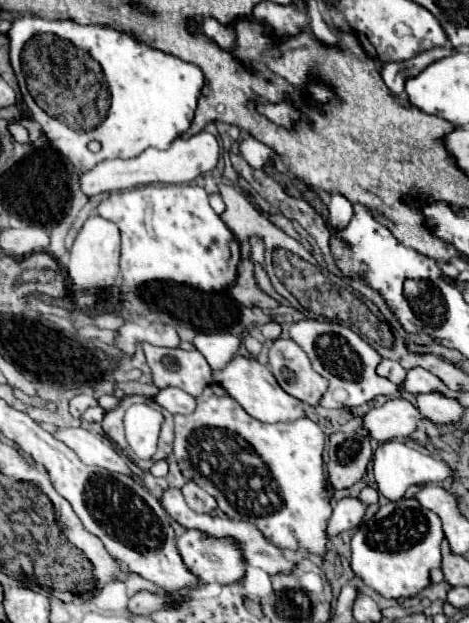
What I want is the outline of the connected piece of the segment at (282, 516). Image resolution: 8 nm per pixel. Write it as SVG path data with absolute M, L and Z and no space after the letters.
M215 384L207 386L203 394L197 398L197 408L187 416L175 416L175 440L173 440L173 456L181 468L181 474L201 486L205 492L213 494L213 482L205 478L197 468L191 466L189 460L189 436L193 430L199 428L221 428L231 430L233 434L239 434L245 438L253 450L261 456L261 460L267 464L273 482L277 486L277 498L271 504L271 508L263 508L265 512L247 512L247 522L253 522L259 532L277 548L287 550L299 550L305 548L313 554L323 554L327 536L325 536L325 524L329 520L331 512L331 492L325 490L325 470L323 470L323 432L321 428L309 420L299 418L293 422L277 422L277 424L265 424L255 418L251 418L229 394L215 394Z

